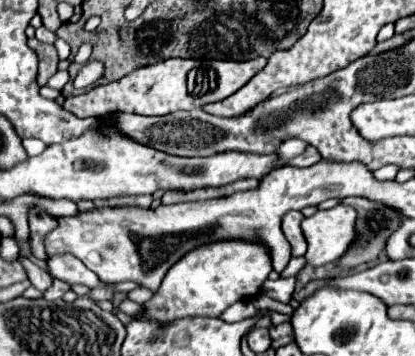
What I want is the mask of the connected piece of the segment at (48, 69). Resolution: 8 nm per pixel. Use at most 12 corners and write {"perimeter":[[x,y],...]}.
{"perimeter":[[29,40],[39,56],[39,86],[57,72],[55,46]]}

